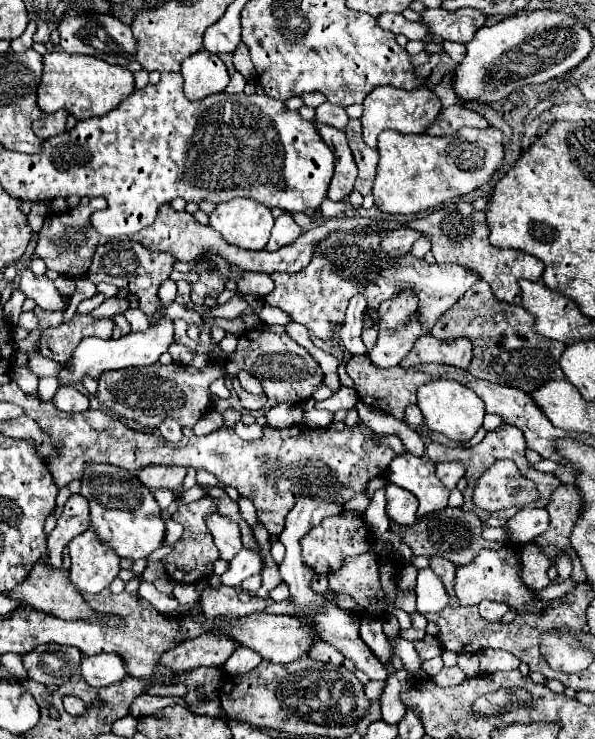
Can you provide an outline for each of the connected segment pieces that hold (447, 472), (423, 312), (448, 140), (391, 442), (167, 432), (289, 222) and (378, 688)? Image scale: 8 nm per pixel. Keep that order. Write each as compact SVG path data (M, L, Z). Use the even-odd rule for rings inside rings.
M457 461L436 464L436 476L439 477L449 489L455 489L457 481L459 481L461 477L465 477L465 465L463 465L463 463L457 463Z
M333 233L319 243L313 261L299 273L273 273L275 289L265 301L273 307L285 311L295 323L305 325L319 339L329 341L329 331L333 325L343 325L345 309L355 293L367 295L367 307L377 309L385 299L397 295L403 289L413 289L419 295L419 321L425 331L431 331L435 321L449 307L457 303L459 297L481 279L477 273L461 267L457 263L435 263L429 265L425 259L405 255L399 259L389 259L383 255L379 241L381 233L359 235L359 233Z
M461 129L449 137L431 135L401 135L397 131L383 131L379 135L379 165L373 185L375 205L393 215L411 215L433 209L445 201L463 197L477 187L491 181L501 169L505 147L501 129Z
M376 434L375 435L375 440L378 443L385 444L389 447L391 447L394 451L395 454L402 453L405 451L405 447L399 437L396 435L381 435L381 434Z
M165 419L165 423L161 423L161 427L157 427L157 431L159 431L167 441L173 441L173 443L181 441L181 437L183 437L181 425L179 425L177 421L173 421L173 419Z
M285 213L285 215L275 219L275 227L271 231L271 239L269 239L265 249L277 251L277 249L285 247L287 243L293 243L299 235L301 235L301 227L293 221L293 217L289 213Z
M374 680L369 681L369 683L367 683L367 685L364 686L364 691L367 698L370 701L379 699L384 686L385 681L374 681Z

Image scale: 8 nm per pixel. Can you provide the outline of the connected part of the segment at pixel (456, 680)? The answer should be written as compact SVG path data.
M443 667L437 675L431 677L433 683L437 683L439 687L451 687L451 685L459 685L465 681L465 673L459 667Z

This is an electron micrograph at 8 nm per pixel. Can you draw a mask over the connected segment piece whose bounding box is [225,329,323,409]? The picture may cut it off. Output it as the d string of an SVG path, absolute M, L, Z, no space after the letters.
M251 329L239 337L237 351L227 359L225 369L229 375L237 375L247 369L255 375L267 395L267 409L279 403L301 403L309 399L323 381L323 371L311 353L297 345L287 333L271 333L267 329Z

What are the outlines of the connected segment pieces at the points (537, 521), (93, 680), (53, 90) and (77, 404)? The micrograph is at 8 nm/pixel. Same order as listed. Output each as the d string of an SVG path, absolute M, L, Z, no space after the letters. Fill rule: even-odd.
M529 507L517 511L505 523L507 535L517 543L529 543L535 535L541 535L547 527L549 527L547 509L529 509Z
M93 655L81 659L81 677L91 687L107 687L125 677L125 663L119 655Z
M51 51L43 55L43 79L37 89L39 109L55 113L65 109L75 119L101 117L135 91L133 75L121 65L109 65L89 55L69 55L65 51Z
M61 385L53 397L53 403L57 405L57 409L61 409L65 413L81 413L81 411L89 409L87 395L83 395L79 389L75 389L71 385Z

